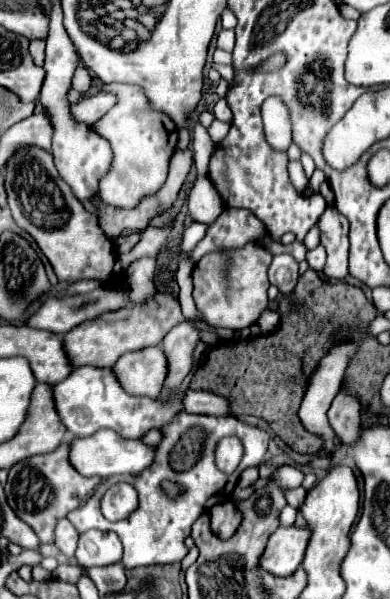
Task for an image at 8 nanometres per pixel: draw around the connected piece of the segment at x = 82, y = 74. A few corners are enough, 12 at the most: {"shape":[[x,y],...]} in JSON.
{"shape":[[88,69],[76,71],[72,87],[88,91],[92,85],[92,75]]}

